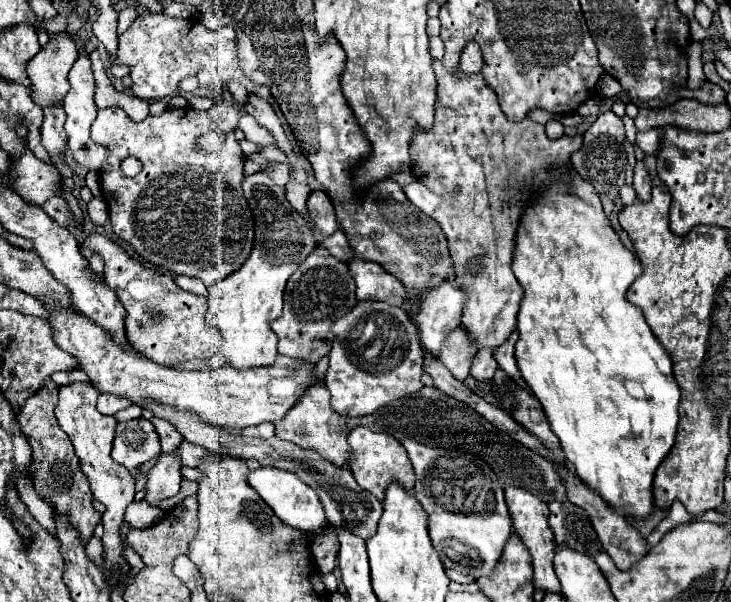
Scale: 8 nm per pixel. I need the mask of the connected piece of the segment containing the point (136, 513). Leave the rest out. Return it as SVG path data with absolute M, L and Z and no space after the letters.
M144 500L132 502L126 510L126 516L124 516L124 520L130 522L132 528L148 528L148 526L160 522L162 518L164 518L164 510L154 508L150 504L146 504Z

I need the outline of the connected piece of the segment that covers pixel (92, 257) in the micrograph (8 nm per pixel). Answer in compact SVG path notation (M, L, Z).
M82 248L81 252L87 252L85 253L86 258L88 258L88 261L90 262L91 268L97 272L97 273L103 273L104 271L104 261L101 256L98 256L98 254L94 254L92 250L89 248Z

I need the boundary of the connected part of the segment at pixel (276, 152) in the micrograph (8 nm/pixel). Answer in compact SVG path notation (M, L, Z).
M260 146L260 152L258 152L262 158L266 158L266 160L276 160L276 162L288 162L288 158L286 158L286 154L280 150L280 148L276 148L276 146Z

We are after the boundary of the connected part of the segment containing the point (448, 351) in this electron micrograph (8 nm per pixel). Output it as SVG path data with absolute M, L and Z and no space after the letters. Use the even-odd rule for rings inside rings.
M458 326L442 344L440 350L440 362L458 378L458 380L466 380L466 376L470 374L470 366L472 366L472 358L476 356L478 348L474 346L472 334L464 328Z

